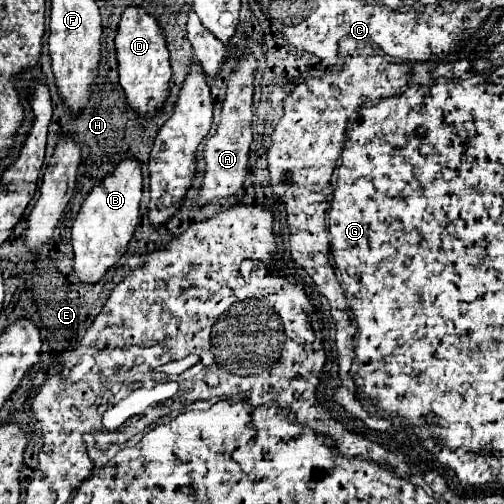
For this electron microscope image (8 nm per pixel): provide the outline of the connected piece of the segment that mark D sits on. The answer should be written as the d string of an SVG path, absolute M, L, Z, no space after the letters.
M130 5L124 9L118 33L116 33L116 57L118 57L118 71L120 71L120 85L126 93L128 105L136 109L140 115L154 115L160 109L168 95L168 81L172 75L170 69L170 53L166 47L164 31L144 7Z

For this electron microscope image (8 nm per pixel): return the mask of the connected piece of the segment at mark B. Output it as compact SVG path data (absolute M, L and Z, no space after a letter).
M134 157L118 161L110 175L100 179L84 199L80 215L72 225L74 273L82 283L98 283L100 277L126 253L128 241L138 223L138 207L142 197L142 171Z

